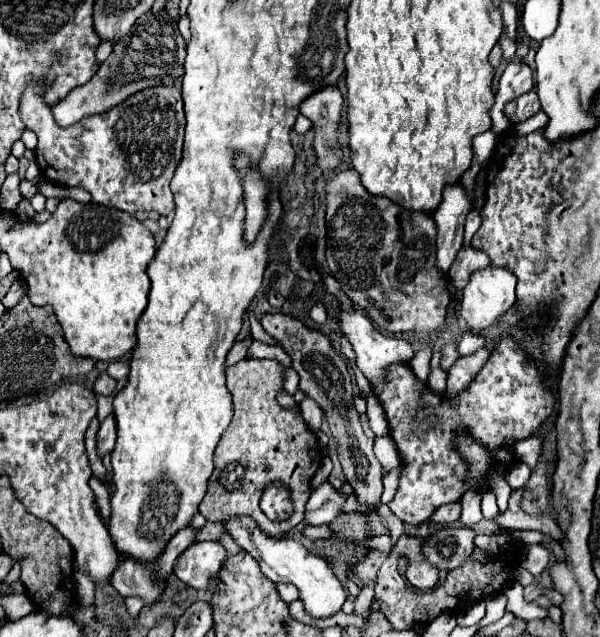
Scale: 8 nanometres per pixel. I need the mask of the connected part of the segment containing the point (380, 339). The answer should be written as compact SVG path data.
M340 310L336 314L336 320L338 320L338 328L340 332L348 338L348 342L352 344L354 352L356 352L356 362L358 362L358 368L364 372L364 376L368 378L368 382L374 386L374 384L380 384L382 378L386 376L386 368L394 362L400 362L400 360L410 360L414 356L414 348L412 348L412 342L404 340L404 338L390 338L390 336L382 336L374 326L372 322L368 320L368 316L360 310Z

